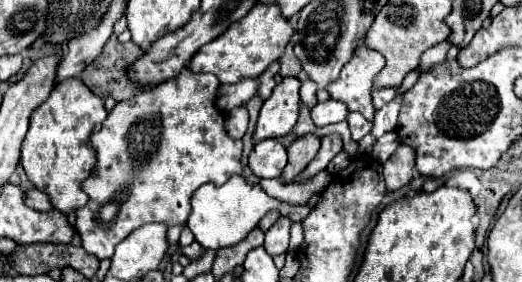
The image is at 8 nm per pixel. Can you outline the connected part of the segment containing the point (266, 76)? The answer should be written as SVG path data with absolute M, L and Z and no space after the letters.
M272 63L272 65L268 65L268 69L258 77L260 79L260 89L258 89L258 97L262 99L262 101L266 101L268 97L270 97L270 93L272 93L272 89L274 89L274 75L278 73L278 63Z

